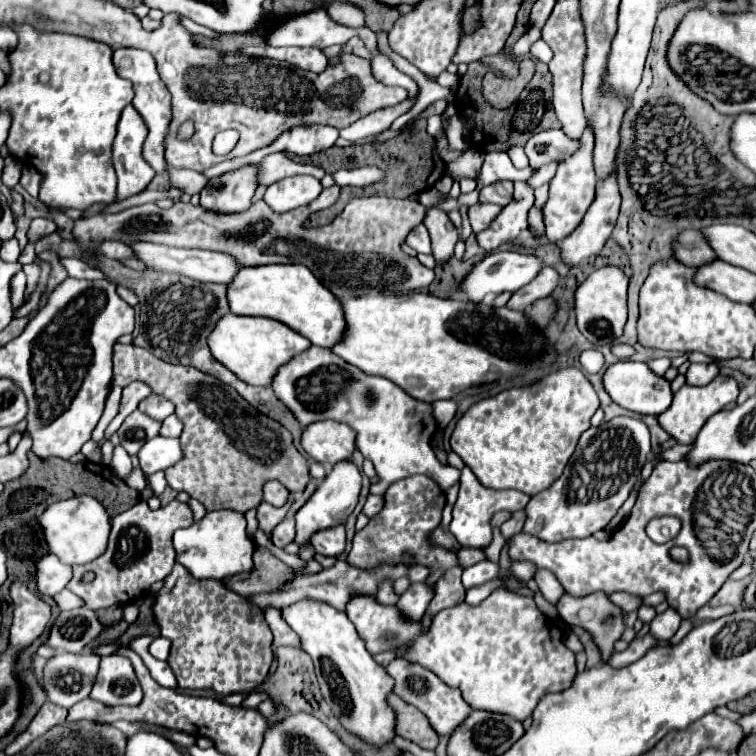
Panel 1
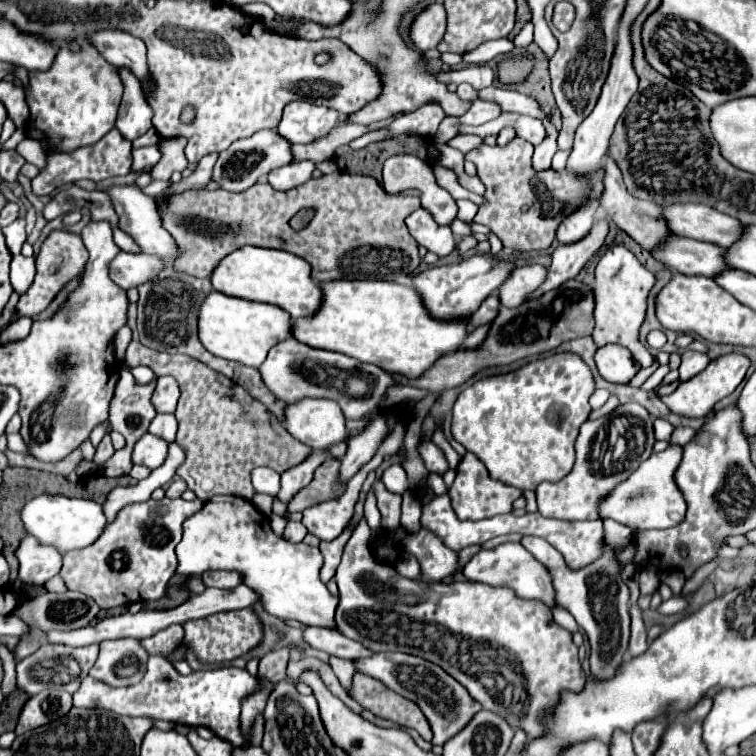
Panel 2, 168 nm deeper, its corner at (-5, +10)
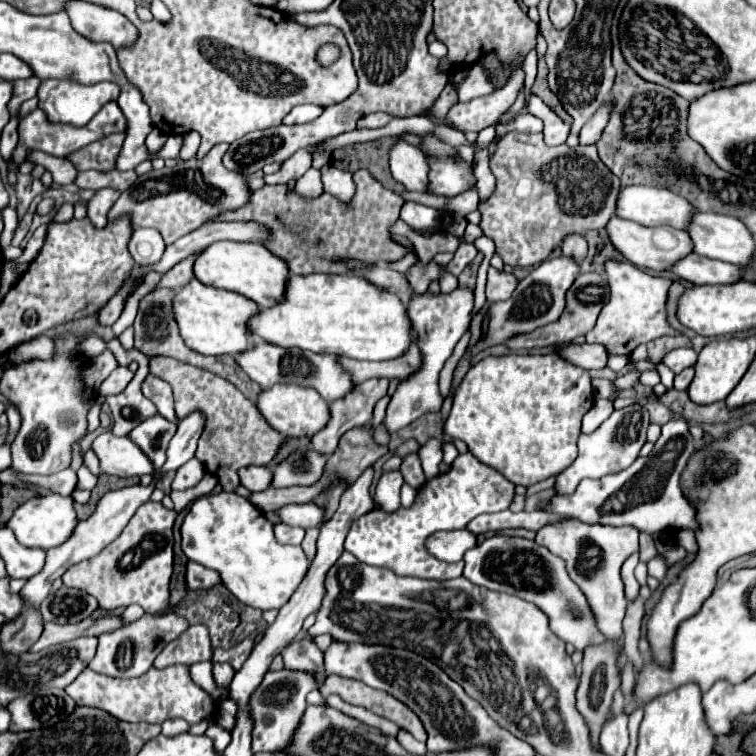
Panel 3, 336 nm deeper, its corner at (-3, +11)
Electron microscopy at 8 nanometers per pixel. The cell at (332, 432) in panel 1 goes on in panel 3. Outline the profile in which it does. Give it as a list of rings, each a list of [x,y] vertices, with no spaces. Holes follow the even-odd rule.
[[[275,384],[271,390],[263,390],[259,394],[257,408],[265,416],[265,420],[283,436],[287,438],[313,438],[317,432],[321,432],[327,422],[331,420],[329,404],[311,388],[299,388],[295,384]]]

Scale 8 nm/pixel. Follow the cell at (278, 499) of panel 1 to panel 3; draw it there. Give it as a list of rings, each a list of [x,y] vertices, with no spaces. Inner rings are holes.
[[[245,466],[239,468],[239,478],[245,488],[251,492],[263,492],[267,486],[271,486],[271,476],[273,472],[265,466]]]

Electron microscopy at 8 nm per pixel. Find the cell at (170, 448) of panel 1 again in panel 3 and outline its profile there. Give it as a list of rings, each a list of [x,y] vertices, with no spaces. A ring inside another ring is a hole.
[[[105,432],[95,438],[93,450],[99,456],[101,472],[105,474],[127,478],[155,472],[153,462],[131,438],[119,438]]]

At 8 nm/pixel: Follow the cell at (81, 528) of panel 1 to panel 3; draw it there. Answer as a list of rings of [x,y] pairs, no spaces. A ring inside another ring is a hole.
[[[47,494],[47,496],[37,496],[37,498],[27,500],[13,512],[11,520],[7,522],[7,526],[15,532],[17,540],[23,546],[43,548],[43,550],[49,550],[49,548],[55,548],[55,546],[67,542],[71,538],[71,534],[75,532],[77,524],[79,524],[79,518],[73,508],[73,498],[59,496],[59,494]]]

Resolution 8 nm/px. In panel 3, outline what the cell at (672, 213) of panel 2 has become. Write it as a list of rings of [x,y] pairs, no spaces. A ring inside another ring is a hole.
[[[625,186],[621,190],[619,196],[619,204],[617,204],[617,216],[625,218],[625,220],[633,220],[641,226],[671,226],[671,228],[679,228],[679,230],[689,230],[691,224],[691,216],[695,214],[695,206],[667,190],[667,188],[653,188],[653,186]]]

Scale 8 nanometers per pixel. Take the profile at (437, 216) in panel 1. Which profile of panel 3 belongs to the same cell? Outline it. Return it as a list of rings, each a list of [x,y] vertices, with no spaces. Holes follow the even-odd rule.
[[[399,140],[389,158],[391,176],[407,190],[429,192],[429,164],[421,150]]]

